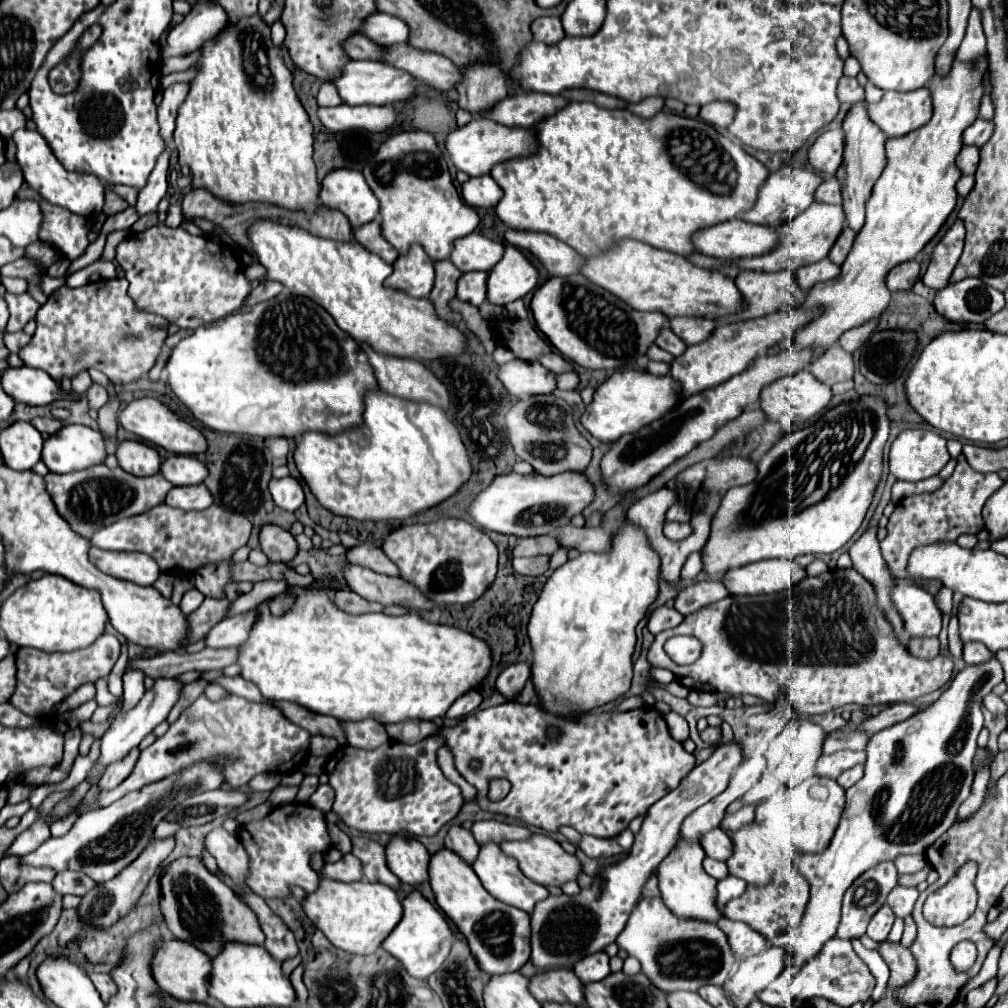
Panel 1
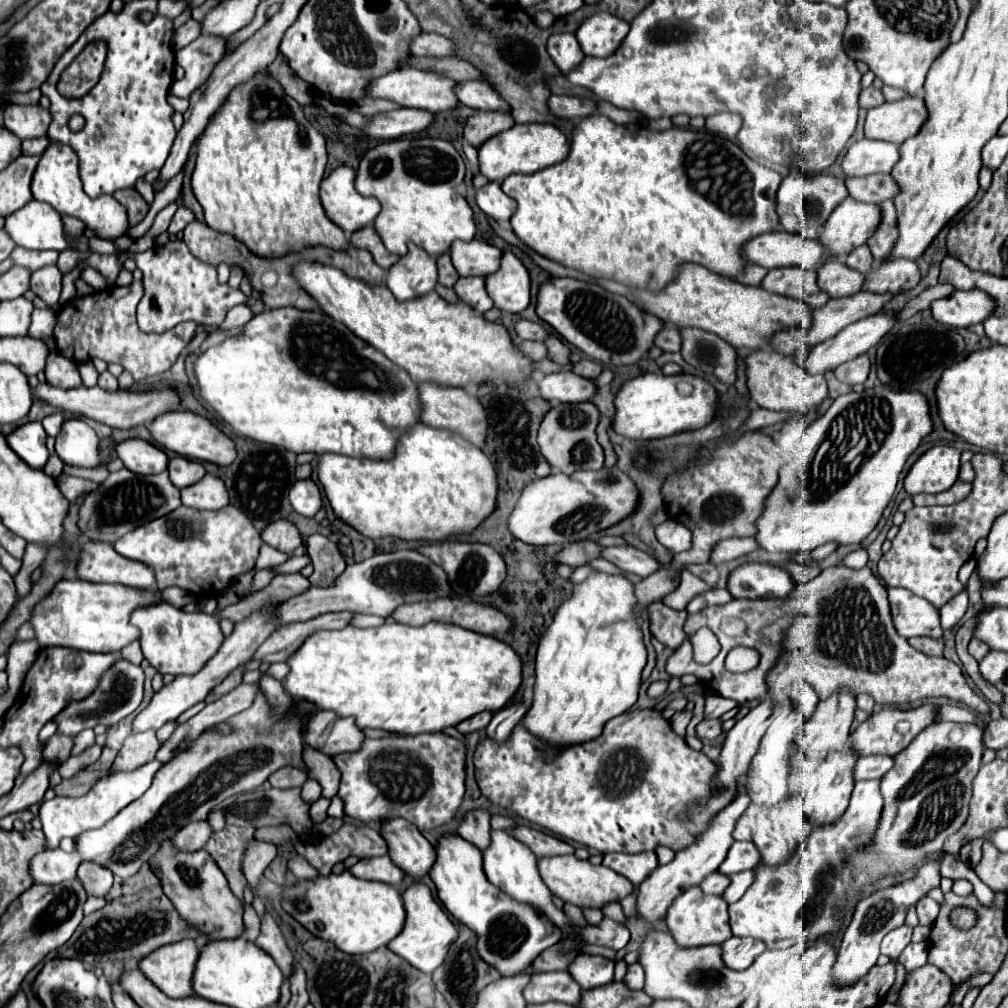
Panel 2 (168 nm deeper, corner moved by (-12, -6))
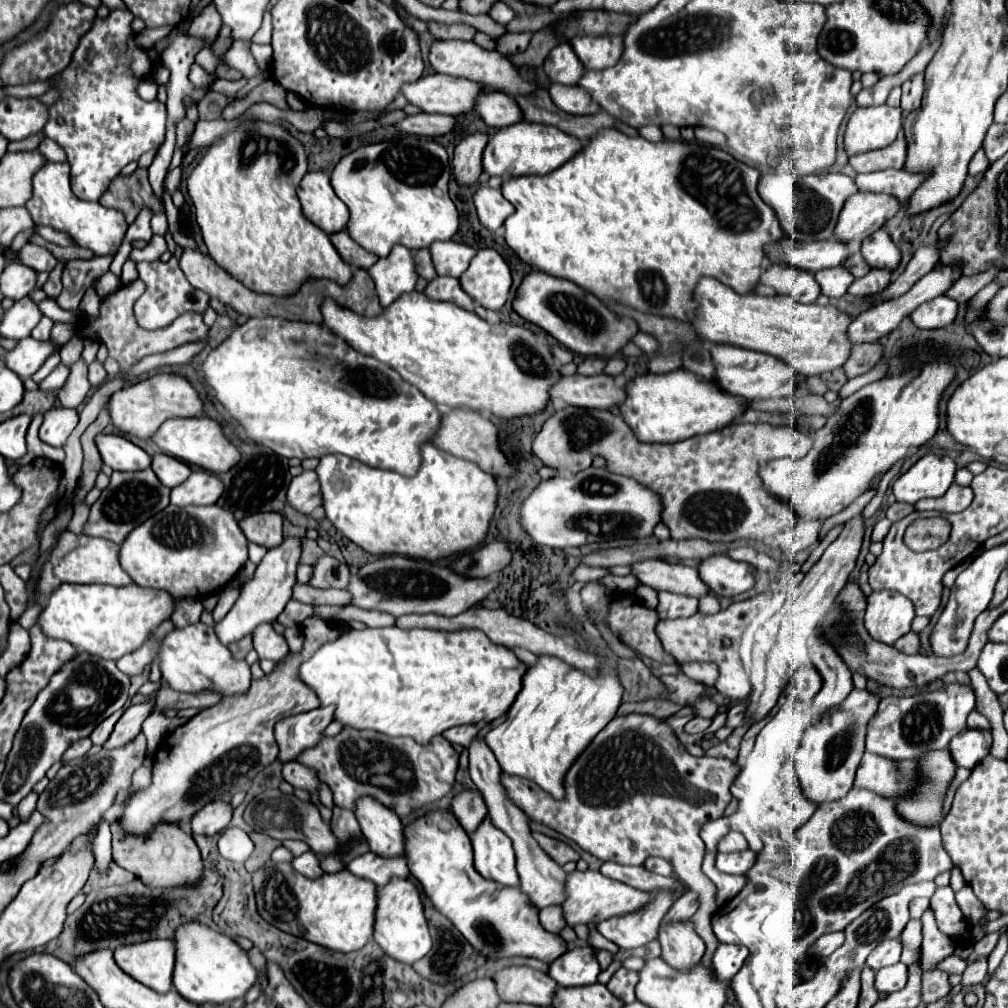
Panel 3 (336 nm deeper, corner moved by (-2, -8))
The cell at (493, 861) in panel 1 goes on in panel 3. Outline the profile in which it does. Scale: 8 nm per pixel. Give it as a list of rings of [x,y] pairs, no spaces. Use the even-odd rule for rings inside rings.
[[[490,817],[478,825],[478,831],[470,835],[470,841],[474,847],[474,867],[482,877],[508,887],[520,885],[512,841],[492,825]]]

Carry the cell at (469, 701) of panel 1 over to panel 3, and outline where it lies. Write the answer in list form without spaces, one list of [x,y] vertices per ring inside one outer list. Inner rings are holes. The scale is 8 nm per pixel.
[[[462,725],[462,727],[452,727],[448,731],[444,731],[444,737],[450,741],[450,743],[458,743],[462,747],[468,747],[474,737],[478,735],[478,725]]]

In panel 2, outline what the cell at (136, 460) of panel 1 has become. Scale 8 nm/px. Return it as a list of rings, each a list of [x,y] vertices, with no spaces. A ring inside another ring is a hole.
[[[122,441],[118,445],[118,457],[124,461],[126,469],[138,475],[156,475],[168,467],[166,453],[148,441]]]

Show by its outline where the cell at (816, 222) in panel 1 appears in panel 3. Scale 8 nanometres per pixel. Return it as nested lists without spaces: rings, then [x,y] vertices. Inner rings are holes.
[[[858,191],[846,201],[834,235],[844,243],[860,243],[878,231],[890,217],[894,217],[898,209],[900,201],[896,197]]]

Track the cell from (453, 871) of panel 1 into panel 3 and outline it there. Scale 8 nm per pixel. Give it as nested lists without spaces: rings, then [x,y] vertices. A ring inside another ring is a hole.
[[[436,809],[426,813],[424,817],[418,817],[414,823],[406,825],[406,861],[410,873],[420,881],[424,893],[430,897],[432,905],[446,915],[456,929],[468,939],[468,943],[478,949],[488,959],[502,959],[502,957],[534,957],[550,965],[554,959],[558,959],[564,951],[568,951],[568,943],[550,931],[546,931],[540,925],[538,909],[530,905],[530,899],[524,897],[520,889],[506,889],[498,885],[496,881],[486,881],[472,865],[472,843],[468,833],[458,825],[458,819],[450,809]]]

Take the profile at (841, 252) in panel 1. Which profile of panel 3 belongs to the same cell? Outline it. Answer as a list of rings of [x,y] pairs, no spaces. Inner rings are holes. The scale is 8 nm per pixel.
[[[860,253],[850,255],[850,257],[846,259],[844,267],[846,267],[854,277],[864,277],[864,275],[870,271],[870,265],[866,265],[866,261],[864,261],[864,257],[862,257]]]

